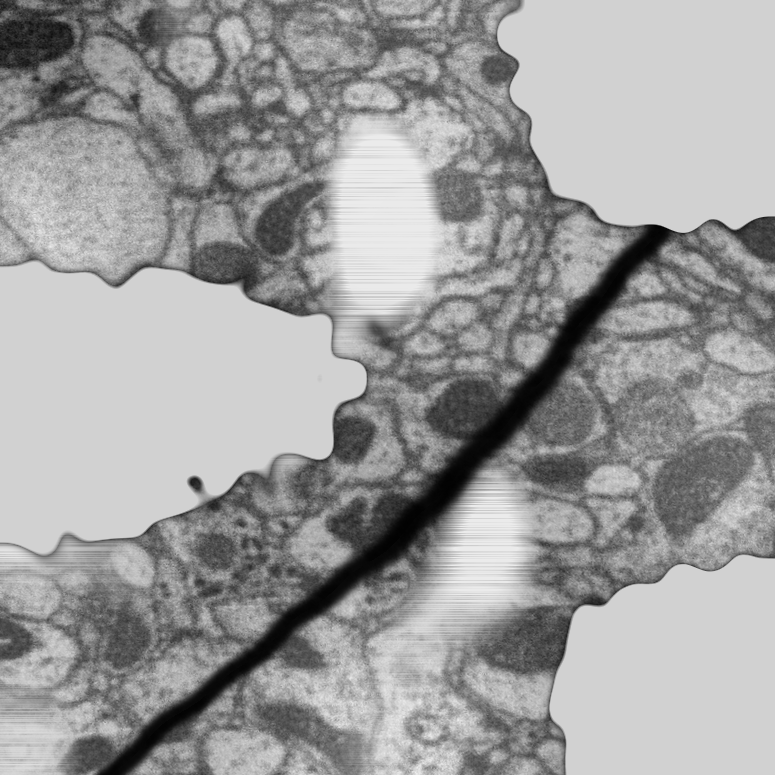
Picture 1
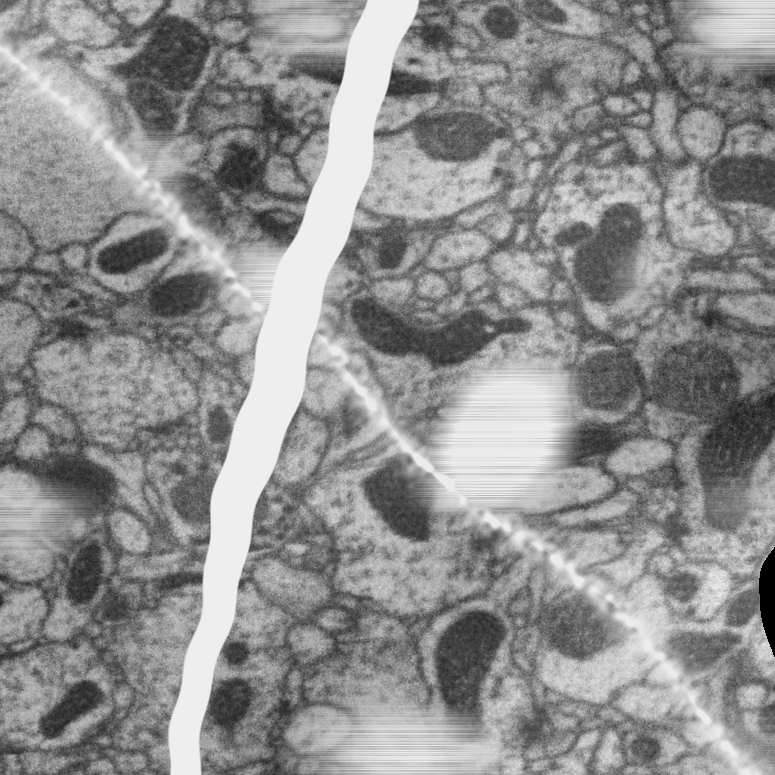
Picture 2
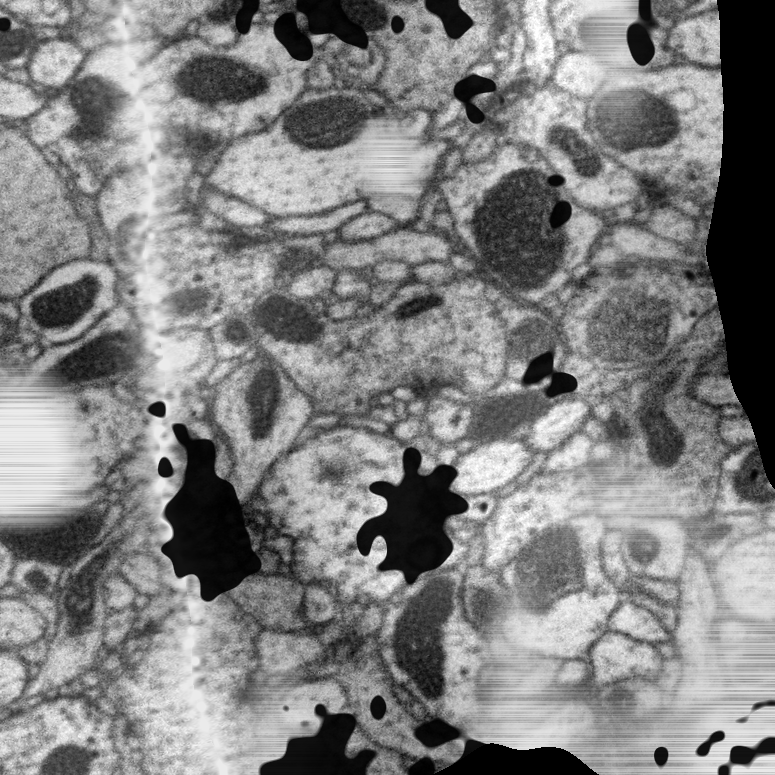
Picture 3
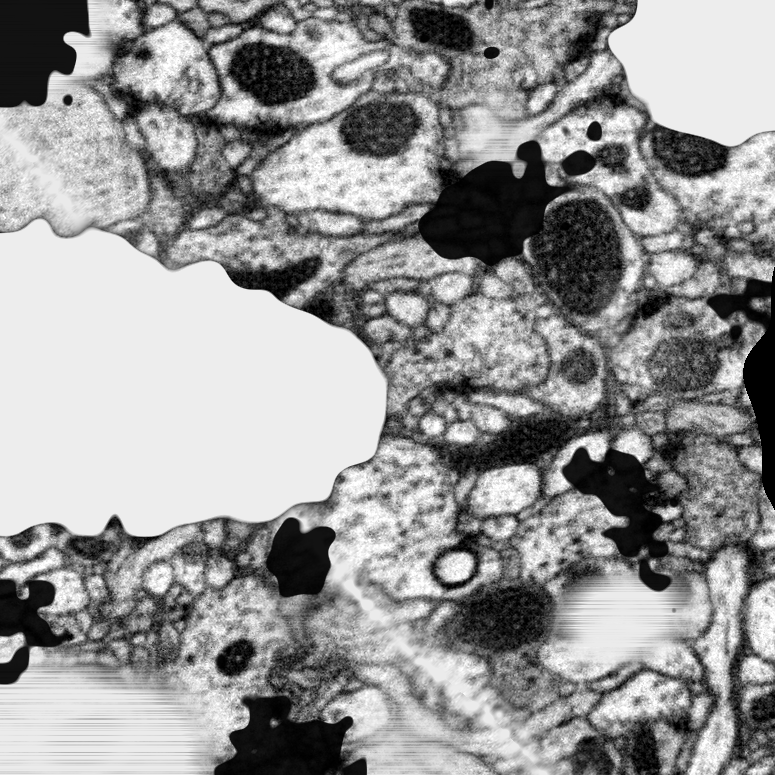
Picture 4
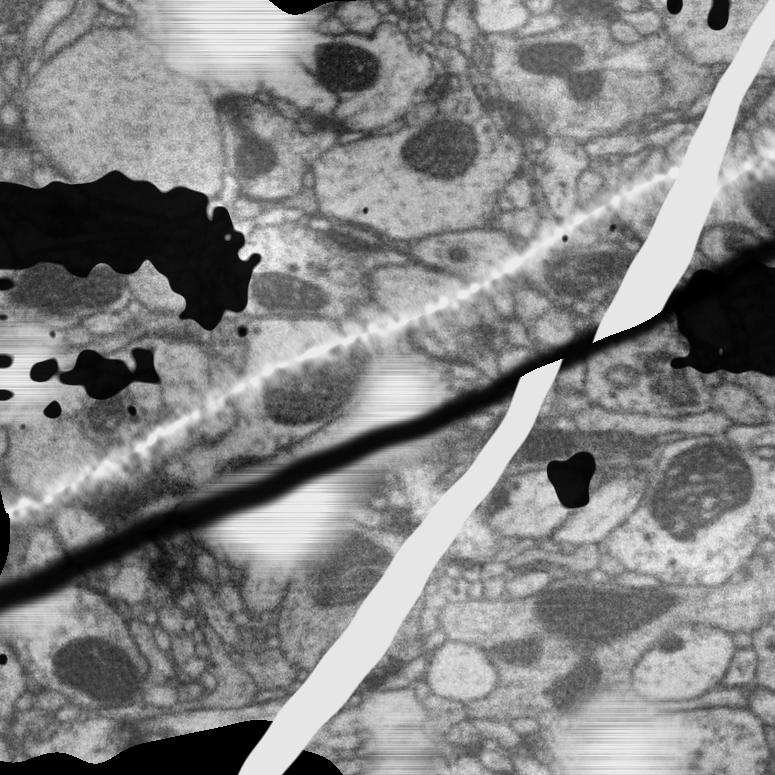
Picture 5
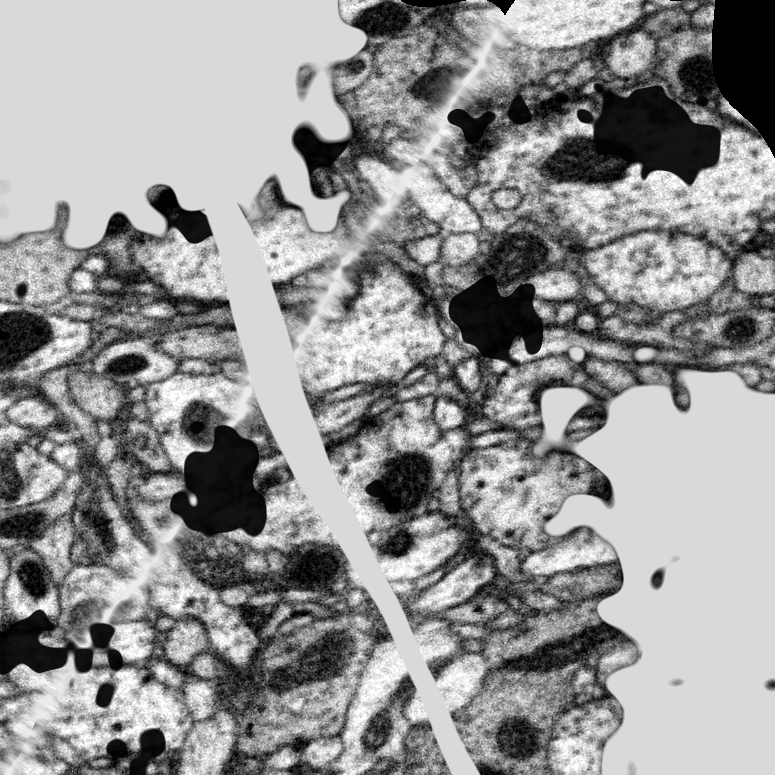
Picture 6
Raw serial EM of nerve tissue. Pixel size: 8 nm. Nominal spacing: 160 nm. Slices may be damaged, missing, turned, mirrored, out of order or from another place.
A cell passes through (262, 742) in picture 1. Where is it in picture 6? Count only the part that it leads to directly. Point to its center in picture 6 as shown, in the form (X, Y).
(461, 680)

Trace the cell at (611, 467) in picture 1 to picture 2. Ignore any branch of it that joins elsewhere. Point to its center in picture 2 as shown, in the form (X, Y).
(638, 456)

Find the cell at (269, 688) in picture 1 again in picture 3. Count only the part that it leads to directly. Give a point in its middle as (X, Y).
(370, 691)

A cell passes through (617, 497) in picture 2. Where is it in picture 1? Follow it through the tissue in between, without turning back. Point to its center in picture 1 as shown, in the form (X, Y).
(408, 662)

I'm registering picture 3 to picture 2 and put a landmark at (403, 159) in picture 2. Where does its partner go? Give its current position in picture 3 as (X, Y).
(290, 153)

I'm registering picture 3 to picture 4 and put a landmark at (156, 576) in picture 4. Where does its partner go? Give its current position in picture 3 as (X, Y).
(120, 601)

